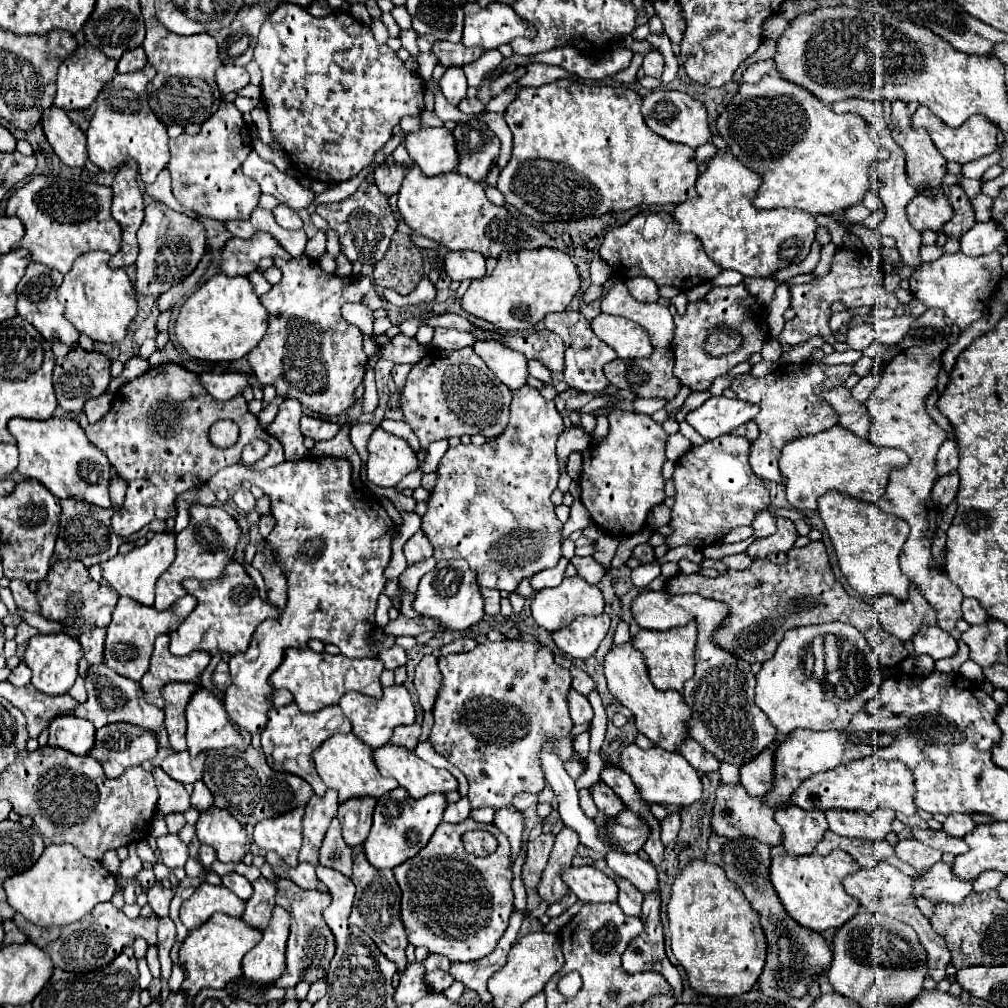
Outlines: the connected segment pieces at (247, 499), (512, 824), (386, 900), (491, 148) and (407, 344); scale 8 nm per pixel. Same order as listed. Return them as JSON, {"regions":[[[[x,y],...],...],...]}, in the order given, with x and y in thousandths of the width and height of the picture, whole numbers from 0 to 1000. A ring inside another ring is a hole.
{"regions":[[[[235,484],[229,494],[231,494],[231,498],[235,500],[235,504],[241,506],[241,508],[249,508],[249,506],[253,504],[253,494],[251,494],[251,490],[249,490],[247,486],[243,486],[243,484]]],[[[511,800],[497,802],[497,804],[491,806],[489,817],[491,817],[499,827],[503,827],[503,831],[505,831],[505,835],[507,835],[507,847],[505,847],[505,851],[507,851],[507,857],[509,857],[511,851],[515,849],[515,845],[517,845],[517,839],[519,839],[519,835],[517,835],[517,827],[519,827],[519,821],[521,821],[521,817],[519,817],[519,808],[517,808]]],[[[356,847],[350,853],[350,869],[348,869],[350,877],[354,879],[354,887],[352,887],[352,895],[350,895],[350,903],[346,913],[356,919],[372,937],[374,940],[388,952],[394,956],[396,966],[400,966],[404,962],[404,948],[402,948],[402,940],[406,938],[404,935],[404,927],[402,927],[402,919],[398,915],[398,883],[390,871],[388,863],[372,863],[366,859],[362,847]]],[[[475,119],[453,123],[449,129],[455,153],[453,171],[469,181],[479,181],[495,157],[495,137]]],[[[394,331],[392,335],[388,335],[388,339],[384,343],[374,345],[374,351],[378,351],[380,357],[414,361],[420,355],[422,345],[418,341],[414,341],[412,335],[400,335],[398,331]]]]}

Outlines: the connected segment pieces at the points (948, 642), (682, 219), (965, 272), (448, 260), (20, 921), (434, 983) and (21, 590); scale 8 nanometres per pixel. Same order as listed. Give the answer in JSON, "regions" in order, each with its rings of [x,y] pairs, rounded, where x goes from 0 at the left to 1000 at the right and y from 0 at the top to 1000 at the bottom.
{"regions":[[[[920,621],[906,633],[906,649],[922,649],[924,653],[941,653],[949,647],[949,635],[932,621]]],[[[717,153],[705,159],[703,167],[691,177],[691,196],[686,200],[678,200],[670,204],[668,218],[674,222],[676,232],[688,232],[695,238],[701,254],[717,268],[729,268],[737,274],[765,274],[771,268],[793,262],[801,256],[807,236],[809,236],[809,216],[799,208],[749,208],[745,204],[745,196],[753,187],[753,173],[741,169],[731,157],[725,153]]],[[[953,250],[949,252],[936,252],[934,256],[926,260],[916,260],[910,264],[910,268],[904,272],[904,290],[906,294],[916,300],[920,306],[936,306],[943,321],[951,323],[951,327],[959,325],[963,319],[971,317],[979,298],[983,296],[989,280],[993,278],[993,250],[983,250],[977,254],[957,254]]],[[[443,250],[441,254],[441,270],[447,278],[461,278],[461,276],[479,276],[481,274],[481,260],[483,256],[475,250]]],[[[102,895],[102,897],[94,899],[94,903],[90,903],[90,907],[86,907],[86,911],[72,915],[70,919],[41,921],[41,919],[27,915],[21,907],[15,907],[13,913],[35,938],[39,938],[41,942],[45,942],[49,946],[53,956],[61,962],[78,964],[78,962],[94,962],[98,958],[104,958],[106,954],[110,954],[110,950],[114,950],[114,946],[118,946],[118,942],[122,942],[122,938],[132,937],[132,933],[136,929],[144,931],[150,937],[156,935],[156,909],[154,907],[148,913],[142,913],[142,911],[128,913],[110,895]]],[[[432,962],[432,964],[424,964],[420,968],[422,976],[430,982],[430,984],[439,984],[441,980],[445,980],[449,976],[449,968],[445,964],[439,962]]],[[[11,575],[11,587],[15,591],[15,597],[19,603],[23,603],[25,607],[33,607],[33,609],[39,609],[39,599],[37,599],[37,591],[35,587],[29,585],[29,581],[25,577],[19,577],[19,575]]]]}

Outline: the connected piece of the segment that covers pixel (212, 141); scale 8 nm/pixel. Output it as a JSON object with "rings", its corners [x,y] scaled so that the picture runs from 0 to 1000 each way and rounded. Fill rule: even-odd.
{"rings":[[[219,101],[217,109],[199,123],[195,135],[180,133],[168,139],[170,159],[166,163],[170,171],[170,187],[174,196],[189,210],[195,210],[217,220],[247,216],[255,204],[259,188],[255,181],[249,181],[239,171],[239,163],[249,153],[249,135],[239,111],[231,101]]]}

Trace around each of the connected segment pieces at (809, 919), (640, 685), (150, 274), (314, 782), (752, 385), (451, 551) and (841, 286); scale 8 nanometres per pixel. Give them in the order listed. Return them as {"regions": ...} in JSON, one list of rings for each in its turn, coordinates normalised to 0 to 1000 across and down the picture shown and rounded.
{"regions":[[[[826,843],[820,849],[801,847],[801,849],[785,849],[785,847],[769,847],[765,851],[765,877],[775,893],[779,905],[797,921],[807,925],[820,925],[822,921],[832,921],[840,913],[848,909],[852,903],[852,895],[842,889],[836,881],[836,871],[848,865],[850,859],[836,843]]],[[[626,635],[616,639],[616,641],[608,639],[604,643],[604,647],[600,649],[600,671],[602,671],[604,687],[618,700],[622,700],[628,706],[632,724],[636,728],[640,728],[652,740],[656,740],[656,742],[660,742],[664,746],[672,746],[674,736],[678,736],[682,732],[680,716],[682,716],[686,704],[684,704],[684,700],[680,698],[680,694],[678,694],[678,690],[674,687],[650,685],[648,677],[644,675],[640,653],[638,653],[638,649],[634,645],[628,643]]],[[[150,200],[148,204],[144,204],[144,218],[136,230],[136,236],[140,250],[134,260],[136,264],[134,288],[138,294],[162,292],[170,280],[178,280],[180,276],[184,278],[193,268],[203,250],[201,222],[186,212],[166,206],[160,200]]],[[[293,696],[281,700],[281,702],[269,702],[265,708],[265,720],[259,728],[259,742],[265,750],[265,758],[271,764],[277,766],[289,766],[301,774],[305,774],[314,790],[320,790],[324,780],[320,778],[320,774],[316,772],[314,764],[313,764],[313,756],[311,756],[311,744],[322,736],[324,732],[328,732],[334,726],[348,726],[348,716],[344,714],[344,710],[340,708],[340,704],[336,700],[326,700],[320,702],[313,708],[303,708],[295,702]]],[[[797,359],[797,361],[777,361],[765,371],[755,375],[749,375],[745,371],[735,371],[727,375],[725,387],[731,391],[731,395],[749,399],[755,405],[747,417],[753,423],[753,435],[745,438],[745,450],[743,450],[743,460],[753,474],[775,478],[777,472],[771,464],[771,458],[775,454],[777,442],[789,435],[811,431],[830,421],[828,407],[824,407],[824,403],[816,399],[814,391],[818,387],[836,383],[844,371],[846,371],[846,363],[842,361],[818,363],[818,361]]],[[[521,381],[509,389],[507,415],[499,433],[483,437],[479,442],[445,444],[434,464],[434,480],[428,488],[424,510],[420,512],[420,528],[430,540],[432,556],[459,554],[473,569],[479,583],[509,587],[519,573],[527,573],[541,563],[549,563],[557,554],[557,516],[551,512],[545,492],[555,478],[555,456],[551,437],[559,427],[557,411],[549,397],[541,397],[533,385]]],[[[832,246],[826,254],[826,262],[822,272],[793,284],[783,284],[785,288],[785,306],[789,308],[789,315],[779,319],[777,329],[773,331],[773,337],[777,341],[795,341],[803,337],[805,333],[816,333],[822,341],[828,341],[828,331],[822,325],[824,315],[824,304],[828,300],[836,300],[840,306],[852,306],[852,304],[868,304],[870,296],[876,294],[876,274],[872,272],[868,260],[864,256],[852,256],[846,248]]]]}

